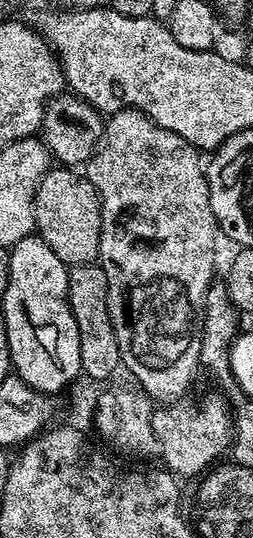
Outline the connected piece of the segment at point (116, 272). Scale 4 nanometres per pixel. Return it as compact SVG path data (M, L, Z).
M124 108L121 112L112 113L112 115L104 121L103 127L99 133L97 148L93 152L93 157L87 161L87 175L90 182L95 186L95 190L101 199L101 241L99 242L101 255L99 257L99 263L103 270L103 274L107 274L107 306L109 307L109 313L111 314L111 326L115 326L115 338L119 338L119 354L121 355L121 363L124 371L129 371L130 374L133 375L139 383L141 383L141 385L139 385L140 391L153 402L158 402L158 400L165 400L161 402L180 401L182 397L186 395L184 392L188 390L189 383L193 380L193 371L198 371L201 362L201 332L205 328L205 299L209 297L209 289L214 283L213 263L217 260L217 240L219 241L219 229L217 227L215 214L211 210L211 198L209 197L207 172L203 167L203 164L200 164L200 162L197 161L197 156L198 153L195 149L193 149L192 146L179 134L175 134L171 130L167 130L163 126L159 126L153 119L151 119L151 117L146 116L145 113L139 111L138 108Z

